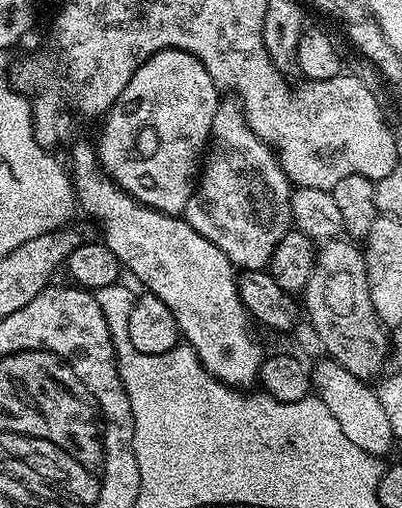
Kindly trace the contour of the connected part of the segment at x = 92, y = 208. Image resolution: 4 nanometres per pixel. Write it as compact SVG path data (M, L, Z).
M93 142L78 143L71 149L68 171L72 176L77 206L81 210L83 207L102 226L101 242L106 243L112 253L116 253L123 268L129 274L131 271L146 286L143 288L149 294L160 297L160 301L172 309L179 336L185 346L193 349L207 373L235 389L253 388L250 386L258 383L264 350L258 344L257 337L250 332L252 320L238 295L238 275L234 264L228 261L224 253L220 253L220 249L216 249L216 245L212 245L212 241L208 241L208 237L200 237L200 233L196 233L196 229L192 229L185 218L165 215L163 211L145 207L124 189L117 187L98 162L98 152Z

